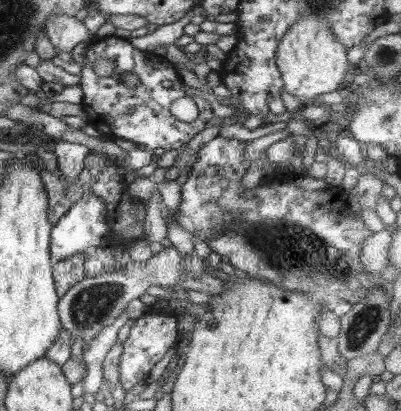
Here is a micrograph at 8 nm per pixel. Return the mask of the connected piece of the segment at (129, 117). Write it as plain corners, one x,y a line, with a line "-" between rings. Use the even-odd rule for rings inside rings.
107,36
90,43
86,53
85,65
80,72
80,86
83,90
81,105
86,111
88,123
110,138
125,139
136,144
143,144
151,150
160,152
180,148
188,143
197,133
205,129
207,122
215,119
211,103
203,97
192,95
199,108
199,117
195,121
179,121
170,110
177,99
187,97
181,88
182,79
176,66
166,56
143,52
136,49
128,40
-
100,57
114,61
115,69
111,75
101,77
93,67
-
123,73
134,73
140,77
140,84
135,88
125,87
120,77

